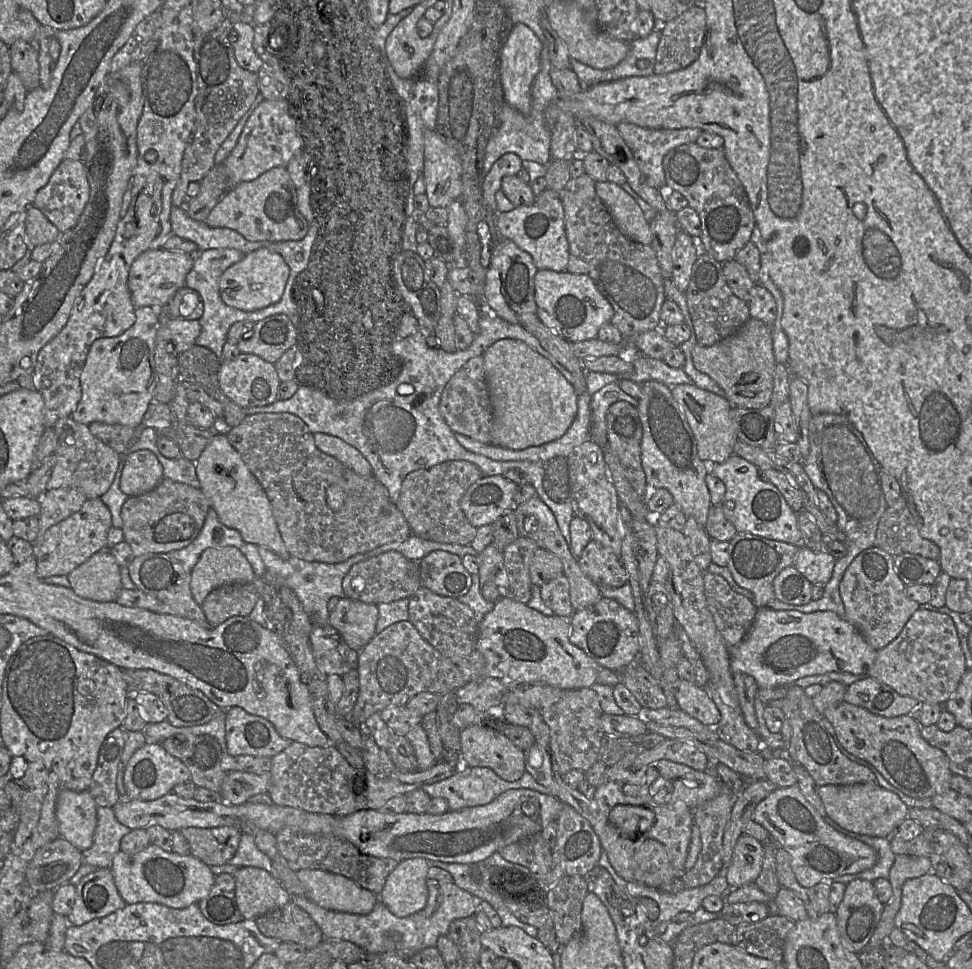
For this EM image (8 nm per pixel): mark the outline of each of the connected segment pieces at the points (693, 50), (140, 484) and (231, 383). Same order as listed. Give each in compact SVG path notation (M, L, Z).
M695 5L676 18L661 24L654 74L683 69L699 56L705 36L705 9Z
M138 450L125 456L120 489L128 497L154 490L163 479L163 466L150 450Z
M240 353L234 360L221 363L220 388L242 408L274 403L278 400L280 383L274 365L256 355Z

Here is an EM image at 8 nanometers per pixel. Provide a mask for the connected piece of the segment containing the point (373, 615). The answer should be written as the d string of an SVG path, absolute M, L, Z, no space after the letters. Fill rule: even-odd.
M342 597L329 613L328 622L351 649L360 652L377 634L378 618L376 604Z

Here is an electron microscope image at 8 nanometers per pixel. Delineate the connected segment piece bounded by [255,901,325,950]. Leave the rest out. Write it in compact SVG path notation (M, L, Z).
M292 903L255 919L260 932L281 942L294 942L310 950L325 938L307 912Z

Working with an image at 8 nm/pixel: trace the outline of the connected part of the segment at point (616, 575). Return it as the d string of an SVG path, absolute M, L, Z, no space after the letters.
M592 539L578 559L582 571L597 585L621 587L628 582L628 572L621 563L621 554L617 556L610 548Z

